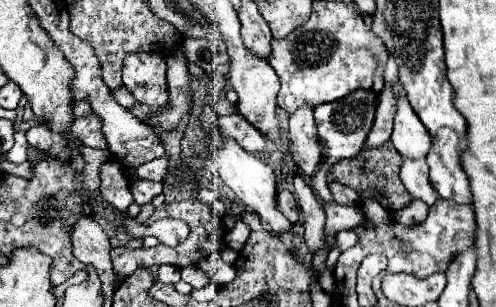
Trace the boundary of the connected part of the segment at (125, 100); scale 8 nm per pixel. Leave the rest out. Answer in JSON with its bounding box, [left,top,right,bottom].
[112,88,136,108]

